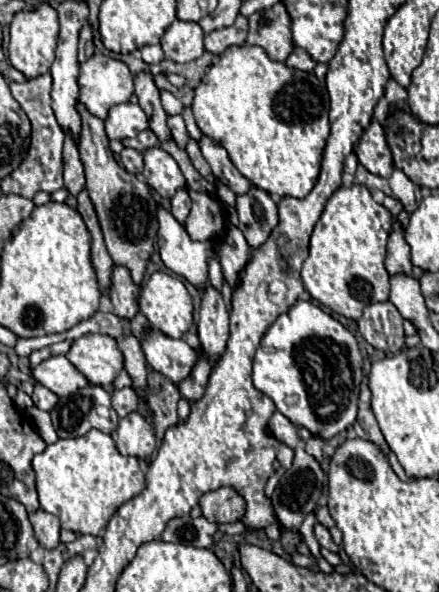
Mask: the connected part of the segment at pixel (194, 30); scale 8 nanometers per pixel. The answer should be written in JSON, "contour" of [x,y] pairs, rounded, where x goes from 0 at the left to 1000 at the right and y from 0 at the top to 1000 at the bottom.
{"contour":[[[399,34],[371,57],[367,81],[376,88],[376,98],[394,105],[421,108],[449,101],[467,88],[458,44],[449,37]]]}

